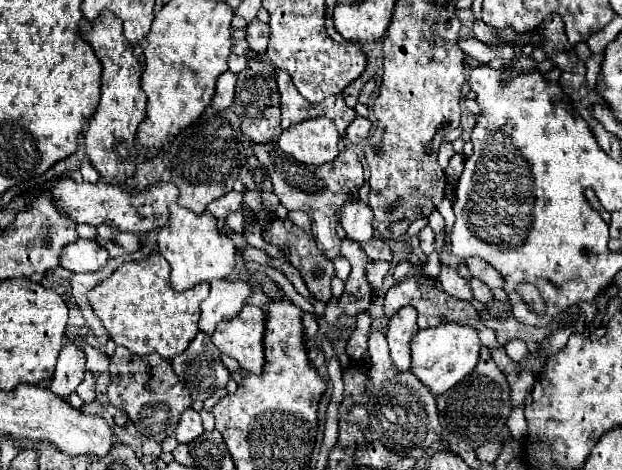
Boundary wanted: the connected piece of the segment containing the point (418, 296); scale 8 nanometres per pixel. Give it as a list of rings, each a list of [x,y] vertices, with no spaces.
[[[411,276],[407,280],[401,280],[397,286],[389,288],[387,294],[385,294],[385,304],[383,304],[383,312],[387,318],[391,318],[391,314],[395,314],[399,308],[403,306],[413,306],[417,312],[419,312],[419,328],[425,330],[429,328],[431,324],[441,324],[441,322],[457,322],[457,324],[463,324],[463,326],[473,326],[475,330],[481,332],[481,344],[487,346],[487,348],[495,348],[499,346],[497,344],[497,338],[495,334],[485,328],[483,324],[479,324],[479,312],[473,308],[471,302],[465,302],[465,300],[457,300],[453,296],[449,296],[443,288],[441,288],[441,282],[437,278],[427,278],[427,276]]]

